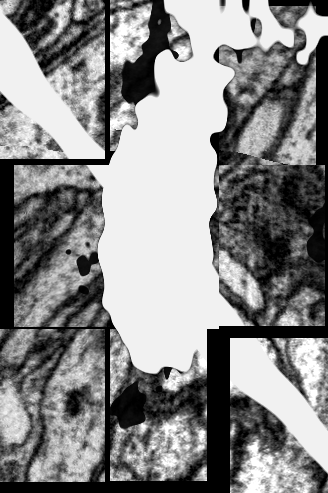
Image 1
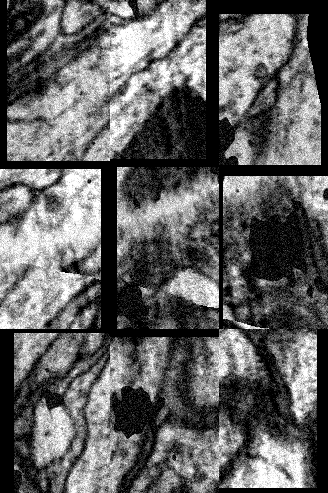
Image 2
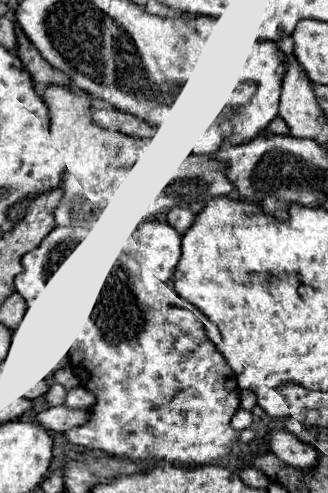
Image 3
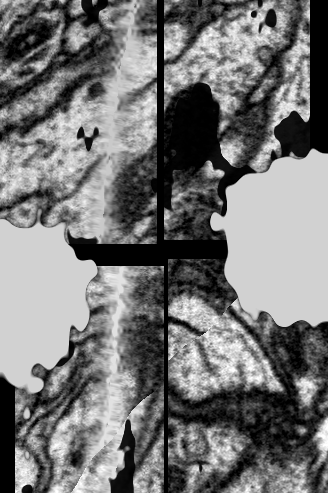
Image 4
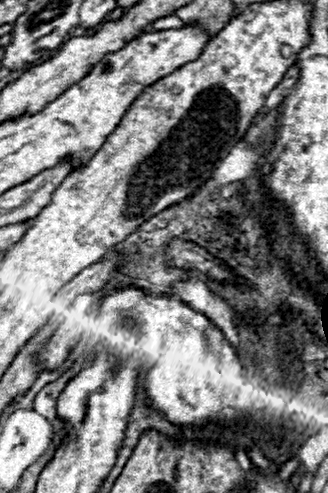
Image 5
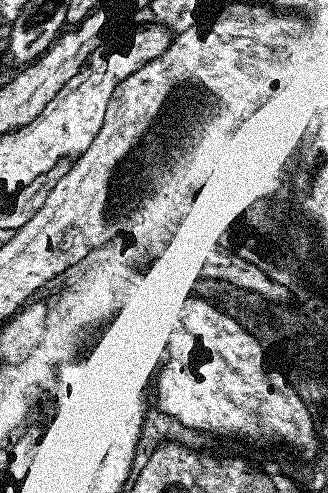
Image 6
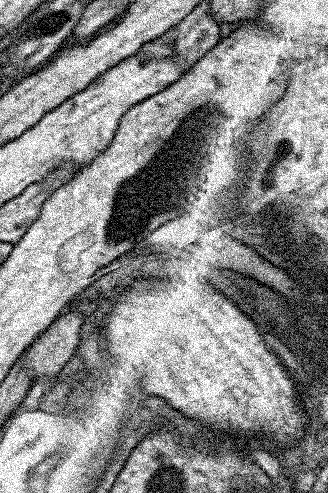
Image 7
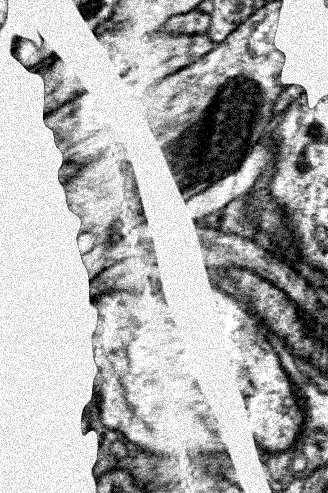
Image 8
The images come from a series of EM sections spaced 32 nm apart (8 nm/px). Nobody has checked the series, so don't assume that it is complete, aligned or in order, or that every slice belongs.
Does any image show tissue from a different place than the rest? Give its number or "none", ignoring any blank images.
3

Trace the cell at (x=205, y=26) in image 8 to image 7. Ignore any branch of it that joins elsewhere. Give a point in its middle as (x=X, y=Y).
(x=154, y=50)

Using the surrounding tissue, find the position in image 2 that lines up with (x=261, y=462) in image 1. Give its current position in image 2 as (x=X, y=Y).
(x=264, y=435)

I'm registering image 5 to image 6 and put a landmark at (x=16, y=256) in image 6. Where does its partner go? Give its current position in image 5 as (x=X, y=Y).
(x=29, y=256)

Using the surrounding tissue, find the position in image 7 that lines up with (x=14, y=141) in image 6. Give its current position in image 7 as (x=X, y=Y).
(x=6, y=150)

